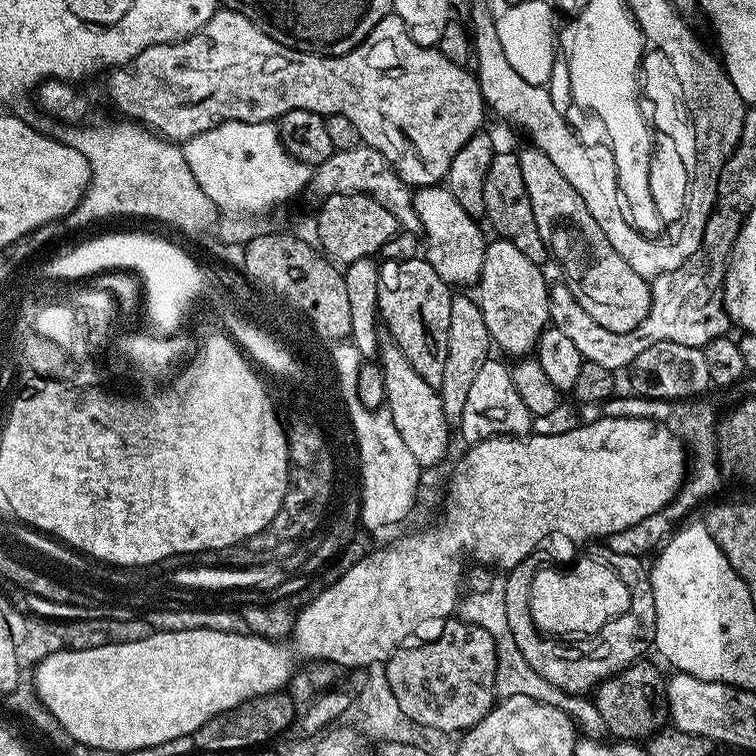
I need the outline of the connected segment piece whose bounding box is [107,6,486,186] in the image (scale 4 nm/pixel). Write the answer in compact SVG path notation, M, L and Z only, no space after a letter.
M223 6L217 7L216 13L194 33L193 36L187 36L184 40L175 40L173 44L155 44L142 54L133 58L131 64L119 65L107 73L108 76L108 100L121 112L119 114L124 118L131 118L139 122L155 133L159 133L168 141L183 142L210 130L214 126L224 124L228 120L237 120L238 122L276 122L280 117L285 116L290 110L314 110L319 116L325 118L330 116L345 116L354 122L358 130L361 141L369 144L378 154L382 154L392 163L392 168L409 184L409 186L436 186L443 181L444 175L450 170L450 162L454 162L454 154L474 138L476 132L481 131L484 125L484 112L486 105L484 95L480 89L480 82L475 75L465 65L456 65L450 59L444 57L440 49L435 47L423 48L415 41L413 33L409 27L404 24L402 18L395 14L389 14L370 30L370 34L354 50L350 50L341 56L319 56L313 52L299 52L296 48L286 46L270 34L263 32L246 14L238 14L234 10Z

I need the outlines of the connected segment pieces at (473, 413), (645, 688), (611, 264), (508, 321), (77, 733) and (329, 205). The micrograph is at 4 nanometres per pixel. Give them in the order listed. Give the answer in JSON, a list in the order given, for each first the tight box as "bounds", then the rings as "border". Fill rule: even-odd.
[{"bounds":[458,360,533,446],"border":[[[487,360],[470,386],[470,394],[466,397],[466,410],[462,410],[458,421],[465,445],[471,446],[480,440],[488,440],[491,436],[527,436],[532,432],[533,414],[526,410],[526,402],[522,402],[518,390],[514,390],[509,365],[504,365],[505,361],[500,360]]]},{"bounds":[594,658,669,742],"border":[[[648,658],[637,660],[617,676],[601,680],[594,690],[594,702],[598,706],[598,714],[602,714],[606,721],[609,733],[620,742],[643,741],[669,723],[666,676]]]},{"bounds":[518,146,652,332],"border":[[[534,146],[519,149],[518,166],[522,166],[522,178],[526,182],[526,194],[530,194],[530,206],[534,206],[534,222],[538,222],[538,234],[547,246],[551,259],[560,263],[564,271],[562,282],[574,294],[578,306],[606,330],[629,332],[646,318],[652,305],[651,283],[606,238],[602,226],[590,214],[582,194],[566,182],[562,170]]]},{"bounds":[474,239,550,358],"border":[[[493,239],[484,249],[484,261],[480,271],[480,279],[474,288],[474,299],[482,310],[482,318],[486,321],[486,330],[490,330],[490,338],[497,349],[505,352],[505,357],[524,358],[535,353],[536,343],[544,329],[550,324],[550,280],[544,277],[544,268],[541,265],[530,262],[514,242]]]},{"bounds":[34,628,294,754],"border":[[[203,628],[202,630],[178,630],[177,632],[153,631],[152,636],[145,640],[124,641],[121,644],[109,642],[92,649],[74,649],[64,646],[59,650],[53,650],[48,657],[43,657],[35,664],[36,686],[34,686],[34,693],[37,699],[44,704],[46,711],[49,711],[58,720],[77,745],[85,744],[86,747],[97,748],[100,752],[135,754],[144,748],[152,748],[161,746],[164,742],[171,742],[174,738],[195,737],[201,726],[206,722],[215,720],[217,716],[235,712],[243,704],[247,704],[250,700],[257,700],[259,696],[271,696],[274,692],[287,689],[294,673],[294,665],[291,664],[292,652],[286,644],[260,635],[251,635],[247,631],[223,632],[222,630]]]},{"bounds":[314,192,398,265],"border":[[[364,192],[358,194],[333,194],[323,197],[320,213],[314,216],[318,226],[319,247],[325,256],[341,265],[352,264],[355,260],[364,260],[384,248],[398,233],[394,214],[374,202],[372,196]],[[341,260],[341,261],[340,261]],[[344,263],[344,264],[343,264]]]}]

